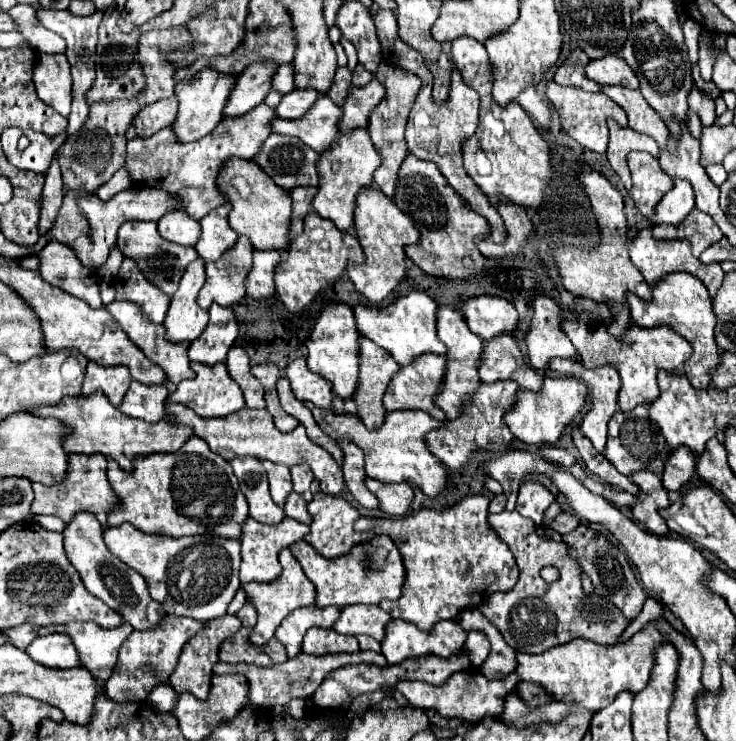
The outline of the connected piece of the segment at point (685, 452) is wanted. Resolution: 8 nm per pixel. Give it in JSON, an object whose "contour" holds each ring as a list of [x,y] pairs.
{"contour":[[[686,446],[674,448],[664,462],[664,472],[662,472],[664,488],[680,490],[680,486],[684,486],[694,476],[694,468],[696,468],[696,456]]]}

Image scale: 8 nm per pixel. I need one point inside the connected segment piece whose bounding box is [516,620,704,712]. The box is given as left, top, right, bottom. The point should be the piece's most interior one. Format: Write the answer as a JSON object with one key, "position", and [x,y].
{"position":[591,675]}

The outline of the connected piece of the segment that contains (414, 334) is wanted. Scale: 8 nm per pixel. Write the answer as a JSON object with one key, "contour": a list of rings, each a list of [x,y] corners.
{"contour":[[[418,290],[398,298],[388,306],[370,306],[370,304],[352,306],[358,332],[374,340],[378,346],[386,348],[398,364],[410,364],[416,356],[424,352],[446,354],[444,344],[440,344],[436,336],[436,308],[438,304],[426,292]]]}

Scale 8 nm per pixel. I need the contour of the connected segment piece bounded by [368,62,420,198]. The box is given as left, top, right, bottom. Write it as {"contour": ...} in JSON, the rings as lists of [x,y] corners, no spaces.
{"contour":[[[382,62],[376,70],[376,80],[380,80],[386,86],[386,98],[374,108],[374,112],[368,118],[368,134],[374,142],[374,148],[378,150],[378,154],[382,156],[382,164],[380,168],[374,172],[374,184],[392,198],[394,192],[394,184],[398,178],[398,168],[404,160],[404,156],[408,154],[406,148],[406,140],[404,140],[404,128],[406,128],[406,120],[408,120],[408,112],[412,108],[412,100],[416,100],[416,92],[420,90],[420,78],[412,72],[402,70],[396,64],[388,64]]]}

